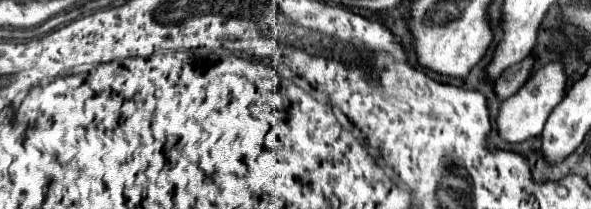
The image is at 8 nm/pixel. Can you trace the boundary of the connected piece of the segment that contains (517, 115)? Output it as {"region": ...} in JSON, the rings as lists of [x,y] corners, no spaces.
{"region":[[[550,61],[548,65],[544,65],[542,69],[538,69],[522,87],[514,97],[508,97],[498,113],[496,125],[498,125],[498,135],[504,141],[510,143],[520,143],[526,141],[530,137],[536,137],[542,133],[544,123],[548,119],[548,115],[552,113],[552,109],[564,99],[564,89],[566,89],[566,71],[564,71],[564,63],[562,61]]]}

